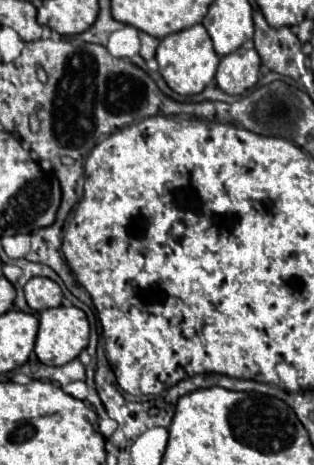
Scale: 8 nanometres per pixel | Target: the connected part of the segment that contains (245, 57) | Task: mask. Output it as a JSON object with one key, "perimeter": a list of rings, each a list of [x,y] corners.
{"perimeter":[[[238,49],[220,59],[216,85],[228,95],[242,95],[258,81],[260,57],[254,49]]]}

